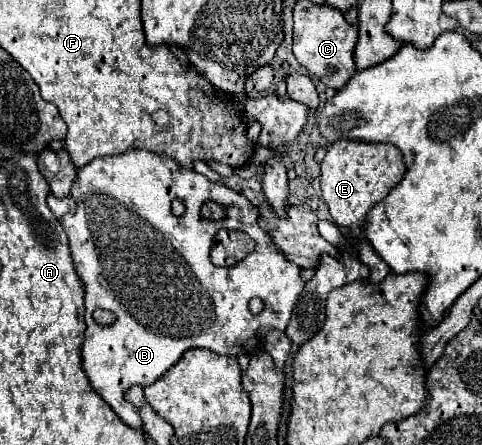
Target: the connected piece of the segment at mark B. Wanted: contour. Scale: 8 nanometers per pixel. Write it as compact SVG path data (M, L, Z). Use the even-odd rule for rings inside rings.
M132 150L130 154L126 152L114 158L96 158L80 168L72 184L72 196L76 200L76 212L66 214L60 222L68 234L76 270L86 284L86 332L80 356L84 360L84 372L96 394L102 396L128 426L142 428L138 410L124 399L124 392L136 384L150 386L156 382L186 350L206 348L224 356L252 356L264 348L264 340L270 330L286 330L296 298L304 288L304 280L300 276L302 270L288 262L282 250L272 242L270 232L258 226L260 212L244 194L234 192L222 182L210 182L206 176L182 168L166 156ZM208 194L216 194L216 200L228 208L228 216L224 220L208 220L200 214ZM172 200L180 200L184 204L186 210L182 216L172 214ZM222 226L244 230L256 242L256 248L230 268L214 266L210 260L214 236ZM252 298L260 298L264 302L264 310L258 316L248 308ZM98 308L112 312L116 320L106 326L98 324L94 320L94 312Z

